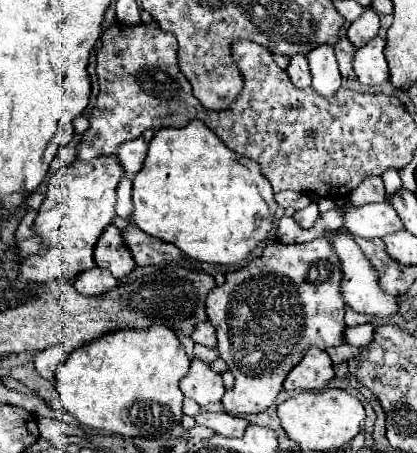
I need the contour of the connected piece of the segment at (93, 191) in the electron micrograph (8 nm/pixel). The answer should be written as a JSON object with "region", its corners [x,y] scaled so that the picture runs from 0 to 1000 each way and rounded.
{"region":[[[240,340],[230,353],[177,353],[120,389],[110,442],[82,486],[82,508],[120,543],[96,565],[62,565],[48,592],[48,618],[125,623],[177,618],[192,600],[225,592],[225,539],[249,503],[273,486],[273,424],[297,384],[283,344]]]}

